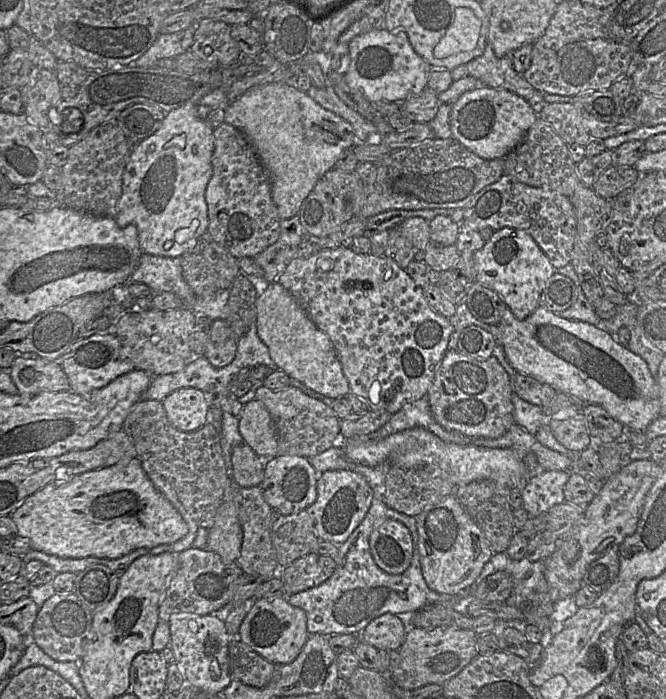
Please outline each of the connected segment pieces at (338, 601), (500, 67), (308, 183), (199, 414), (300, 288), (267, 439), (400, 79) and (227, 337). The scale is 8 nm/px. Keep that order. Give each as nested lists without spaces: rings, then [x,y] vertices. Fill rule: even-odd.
[[[343,440],[326,451],[312,456],[309,462],[313,468],[322,473],[329,470],[350,470],[362,475],[373,491],[371,506],[349,538],[339,545],[335,557],[336,570],[329,579],[317,587],[310,588],[291,596],[285,596],[294,607],[301,608],[307,615],[307,630],[309,634],[359,635],[375,618],[391,613],[393,615],[412,614],[426,606],[450,599],[453,595],[439,594],[431,590],[422,575],[418,533],[416,520],[386,506],[383,501],[385,480],[390,464],[367,466],[351,461],[345,456]],[[386,520],[396,520],[404,524],[410,531],[413,542],[413,556],[408,569],[399,575],[388,574],[375,563],[370,550],[370,536]]]
[[[488,42],[484,53],[466,64],[468,75],[491,88],[502,88],[524,98],[538,115],[546,105],[543,93],[533,88],[514,70],[510,56],[497,57]]]
[[[284,82],[268,83],[252,87],[230,102],[225,110],[225,122],[236,127],[247,139],[268,174],[271,195],[280,219],[297,215],[318,180],[333,169],[345,149],[356,144],[351,124],[337,114],[324,109],[306,92]]]
[[[180,388],[162,400],[171,425],[183,432],[192,432],[209,423],[210,397],[196,388]]]
[[[337,247],[320,249],[308,258],[295,258],[290,261],[285,271],[276,280],[287,289],[299,302],[309,318],[324,333],[326,333],[338,356],[342,370],[346,376],[350,393],[357,395],[367,402],[371,410],[385,410],[391,414],[398,412],[405,404],[412,403],[427,396],[428,390],[434,379],[435,372],[448,350],[449,337],[453,327],[450,319],[435,312],[427,303],[423,289],[418,286],[405,269],[387,256],[374,256],[370,254],[355,253],[350,247]]]
[[[254,399],[244,404],[238,418],[244,443],[259,457],[272,459],[279,454],[275,424],[261,401]]]
[[[384,27],[354,37],[349,43],[350,66],[345,81],[353,90],[361,93],[370,102],[390,101],[403,103],[412,95],[419,95],[428,84],[432,66],[413,49],[405,31],[391,33]]]
[[[213,320],[204,356],[214,367],[229,365],[236,356],[238,338],[227,321]]]

